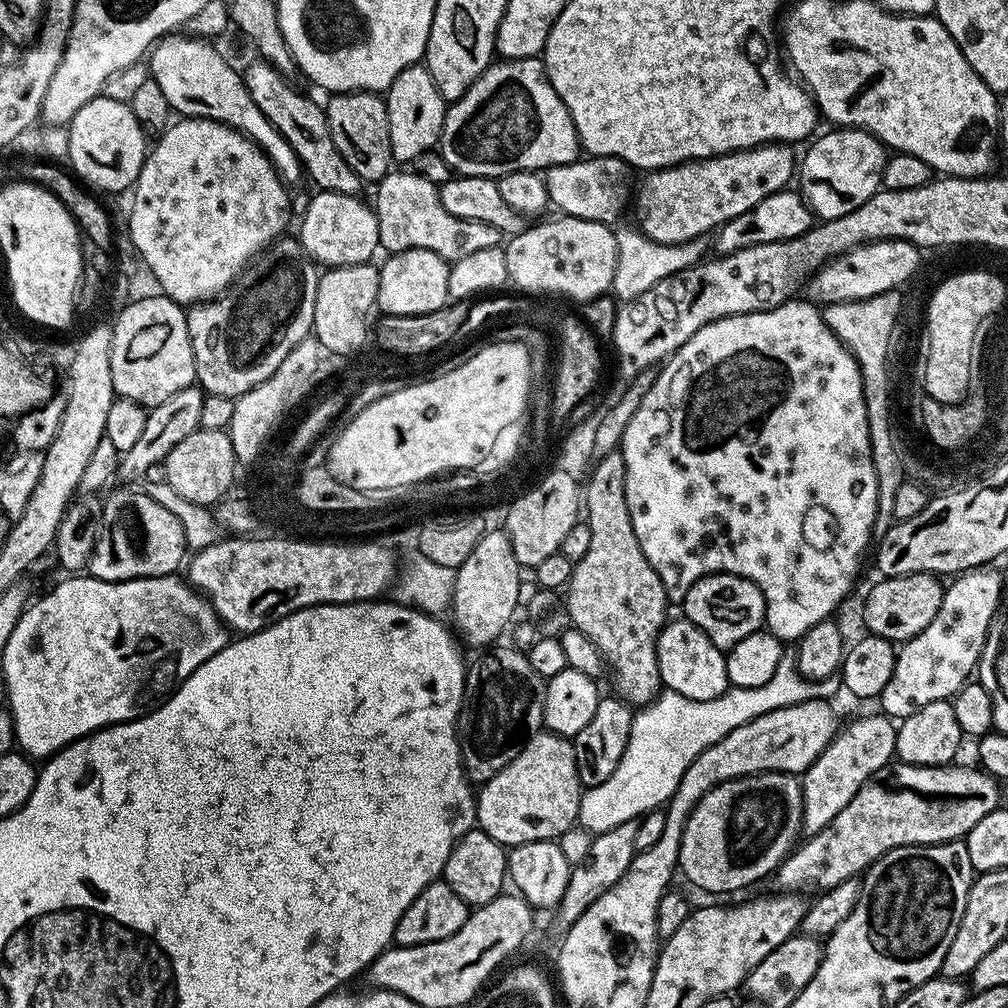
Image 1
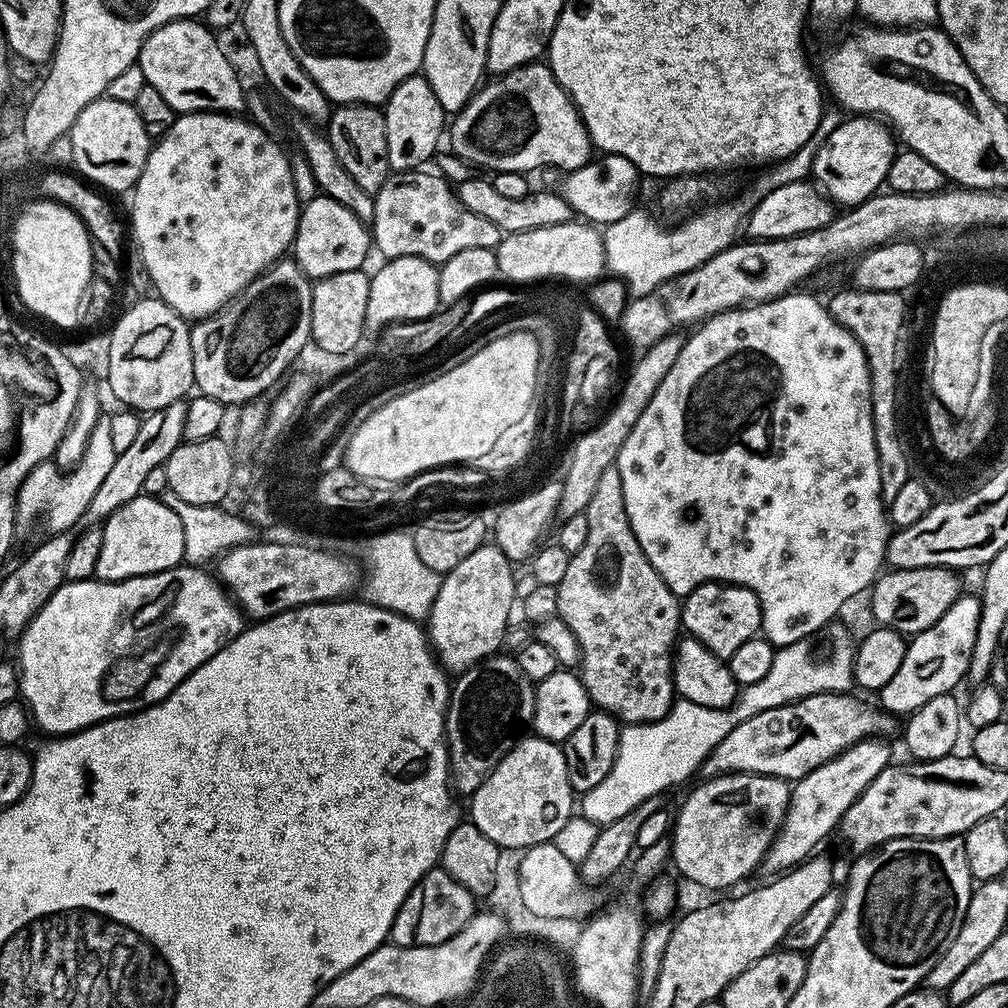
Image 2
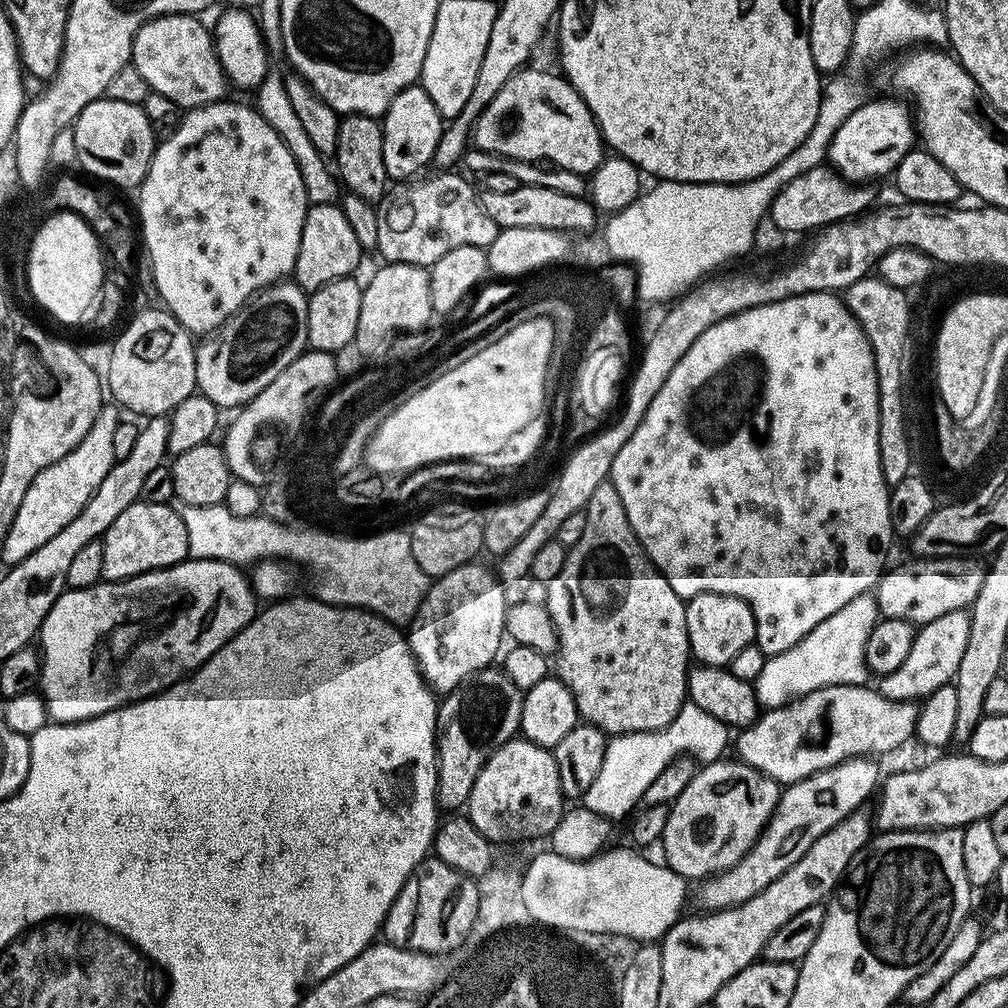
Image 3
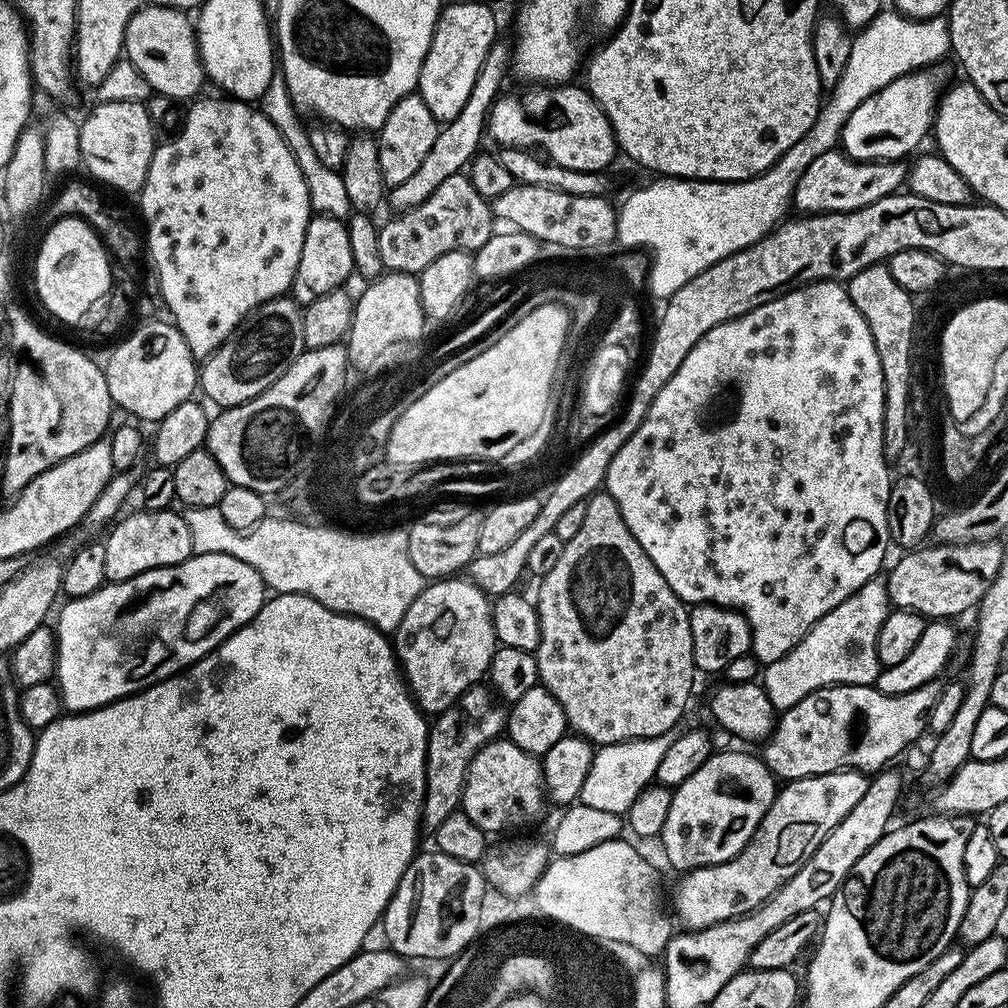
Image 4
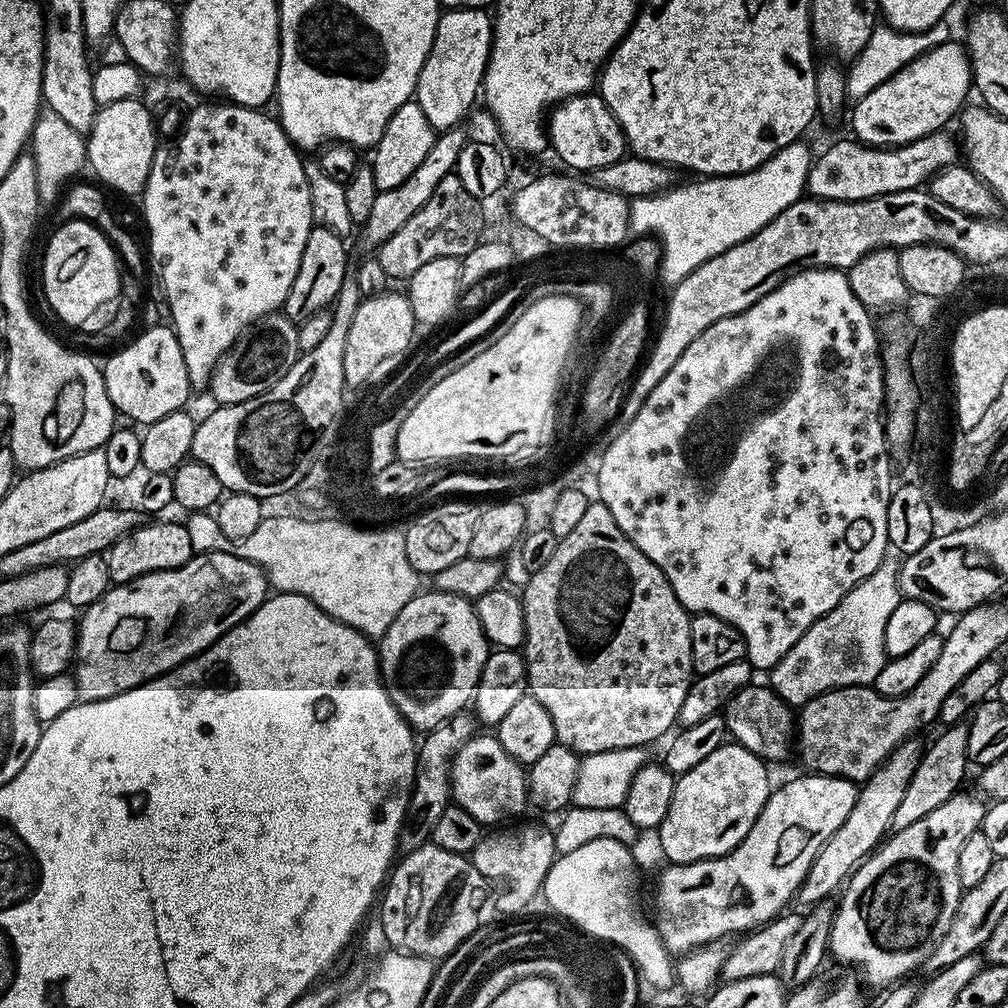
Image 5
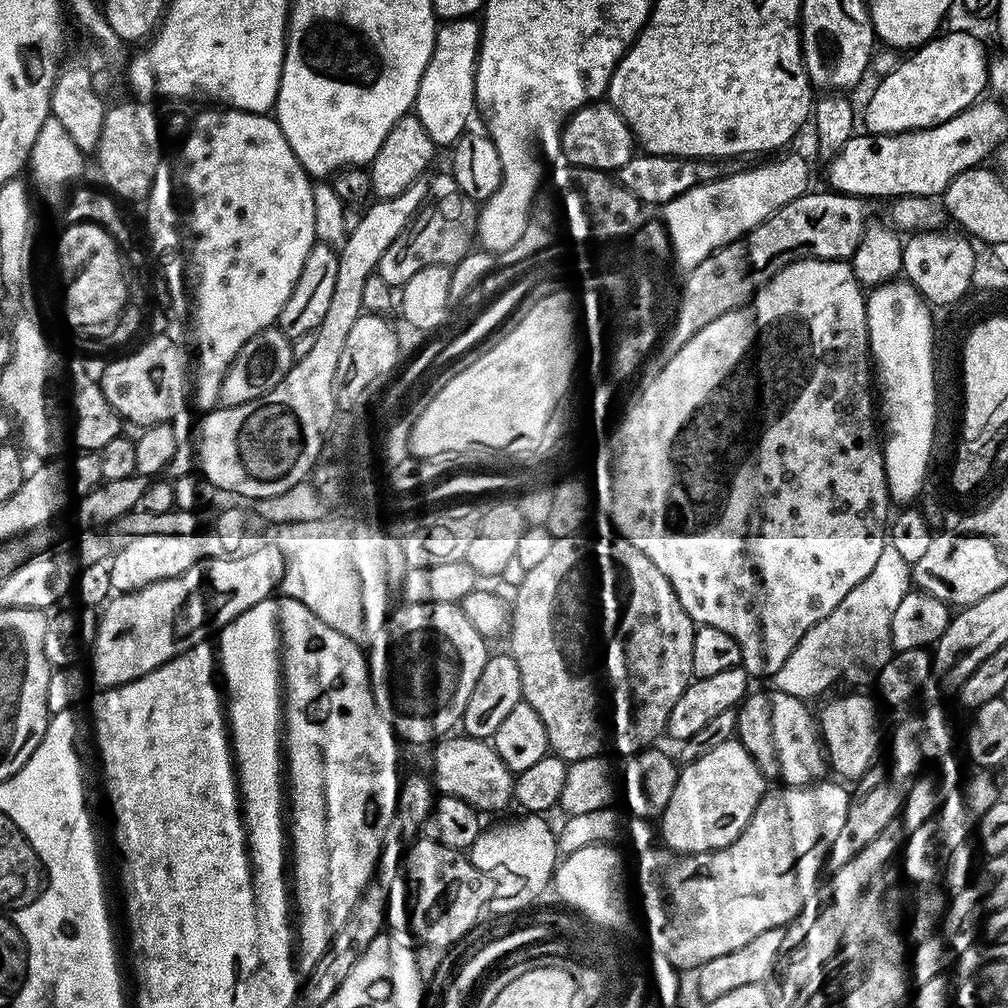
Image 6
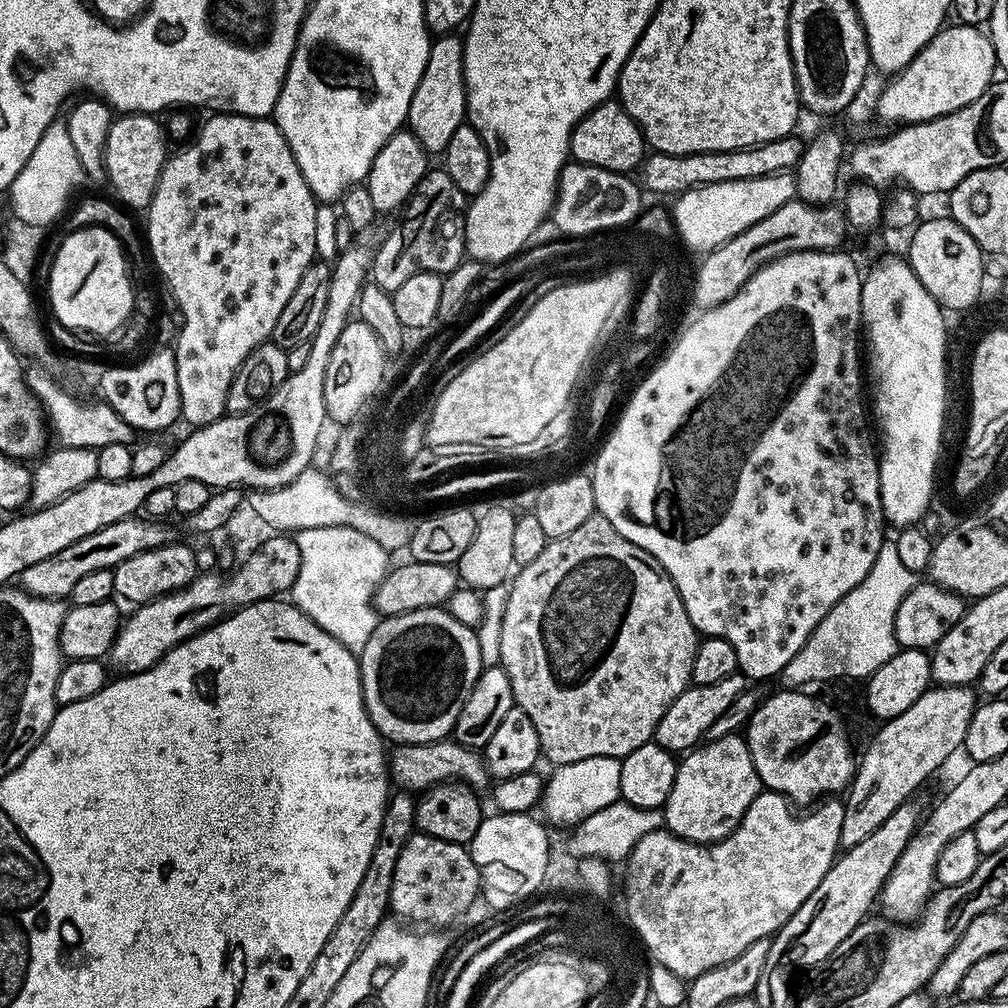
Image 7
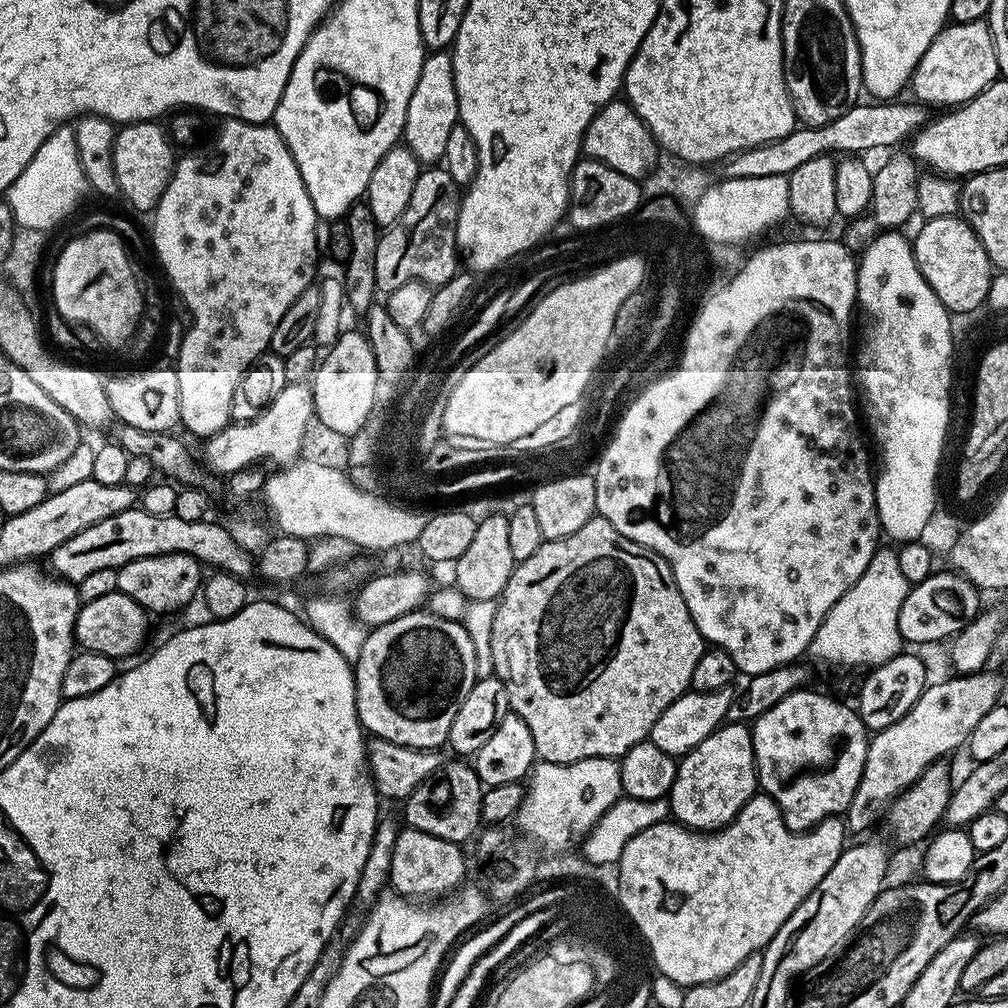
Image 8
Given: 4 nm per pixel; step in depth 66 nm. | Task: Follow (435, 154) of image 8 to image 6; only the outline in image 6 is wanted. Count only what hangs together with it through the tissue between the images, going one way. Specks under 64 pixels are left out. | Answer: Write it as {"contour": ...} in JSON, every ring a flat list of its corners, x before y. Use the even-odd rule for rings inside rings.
{"contour":[[479,19,446,20,437,27,430,62,426,62,426,70,422,70,422,82,418,82,414,114,418,122,422,122,426,134,430,134,438,146,455,145,469,131,468,119,476,112,474,82,479,49]]}

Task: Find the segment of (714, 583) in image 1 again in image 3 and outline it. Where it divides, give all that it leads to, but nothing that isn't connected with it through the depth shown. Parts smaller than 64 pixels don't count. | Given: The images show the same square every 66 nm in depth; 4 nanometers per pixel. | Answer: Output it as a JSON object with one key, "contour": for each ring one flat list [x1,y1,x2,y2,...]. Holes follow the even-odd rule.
{"contour":[[703,592,685,603,688,651,697,665,709,668,728,668,741,650,756,639,756,623,750,606,742,598,730,594]]}

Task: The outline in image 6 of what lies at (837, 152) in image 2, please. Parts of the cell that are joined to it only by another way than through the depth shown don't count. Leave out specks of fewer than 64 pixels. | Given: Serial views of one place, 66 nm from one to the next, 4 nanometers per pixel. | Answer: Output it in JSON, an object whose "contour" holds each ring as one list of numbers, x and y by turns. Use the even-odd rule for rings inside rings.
{"contour":[[946,32,905,55,905,60,903,57,895,68,879,77,880,85,873,90,864,112,862,108,862,124,869,133,886,136,933,128,972,107,985,95,990,56,984,53,979,38,968,32]]}

